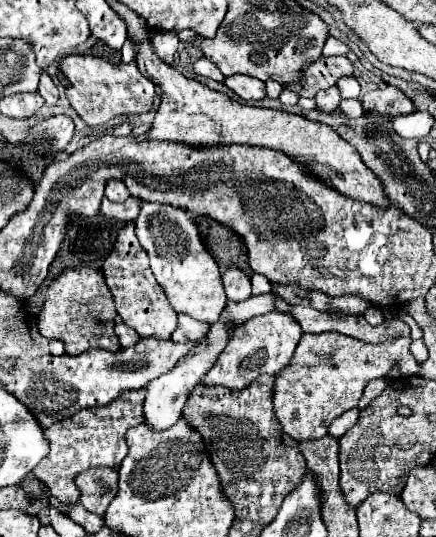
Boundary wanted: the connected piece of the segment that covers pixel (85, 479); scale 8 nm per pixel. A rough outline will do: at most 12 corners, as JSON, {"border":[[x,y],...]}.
{"border":[[116,469],[78,475],[80,503],[100,517],[118,493]]}

